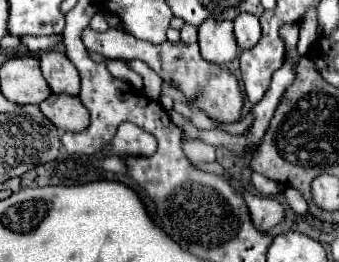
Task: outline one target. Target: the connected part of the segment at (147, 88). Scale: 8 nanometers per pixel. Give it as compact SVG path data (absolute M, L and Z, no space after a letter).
M131 61L129 67L143 77L143 91L145 91L145 95L147 95L149 99L157 99L157 97L161 95L163 79L161 79L151 67L147 67L143 61Z

